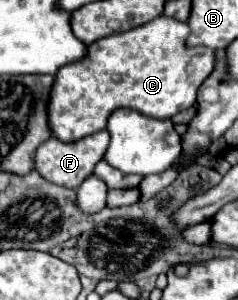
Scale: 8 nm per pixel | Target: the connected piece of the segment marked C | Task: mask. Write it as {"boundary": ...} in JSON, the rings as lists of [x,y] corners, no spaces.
{"boundary":[[[156,17],[154,21],[146,23],[144,27],[136,27],[126,33],[116,33],[106,39],[94,41],[88,45],[86,55],[80,61],[64,65],[54,79],[48,99],[48,125],[56,139],[72,143],[94,135],[106,127],[106,119],[116,109],[134,109],[154,119],[170,119],[178,111],[188,109],[196,103],[196,91],[202,81],[208,77],[214,65],[214,51],[204,47],[186,47],[186,37],[190,29],[186,23],[176,23],[170,17]]]}

